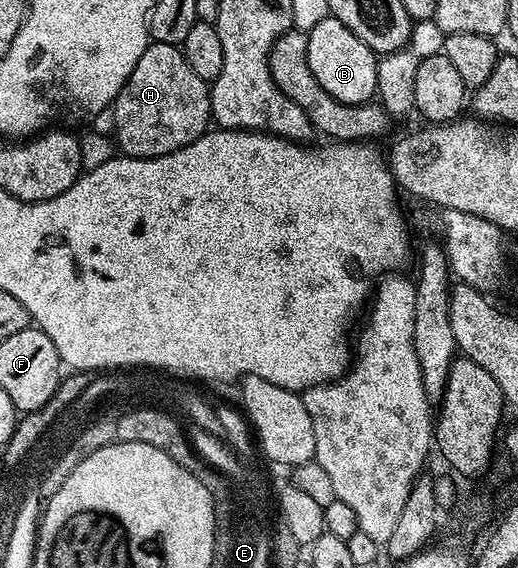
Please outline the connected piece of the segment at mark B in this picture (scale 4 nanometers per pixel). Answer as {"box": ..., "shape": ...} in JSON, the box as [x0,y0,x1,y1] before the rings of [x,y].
{"box":[307,17,379,105],"shape":[[[334,17],[317,21],[313,29],[307,32],[307,64],[317,77],[317,85],[337,97],[337,101],[357,105],[369,103],[376,98],[379,89],[379,59],[375,52],[354,35],[348,27],[341,25]]]}

